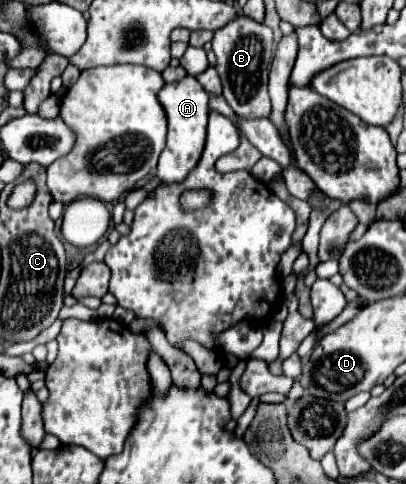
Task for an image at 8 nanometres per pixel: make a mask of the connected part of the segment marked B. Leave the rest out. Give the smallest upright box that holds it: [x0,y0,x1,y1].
[212,16,274,120]

